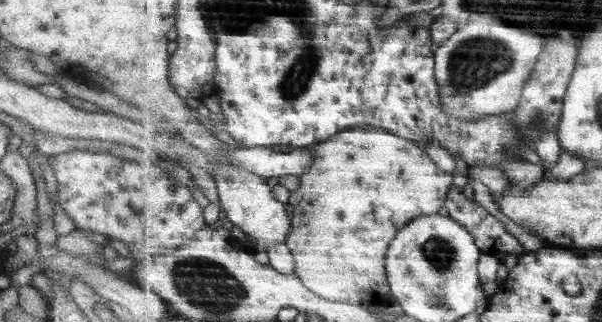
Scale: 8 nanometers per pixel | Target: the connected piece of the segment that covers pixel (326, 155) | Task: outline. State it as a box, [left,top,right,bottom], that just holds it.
[288,125,455,305]

